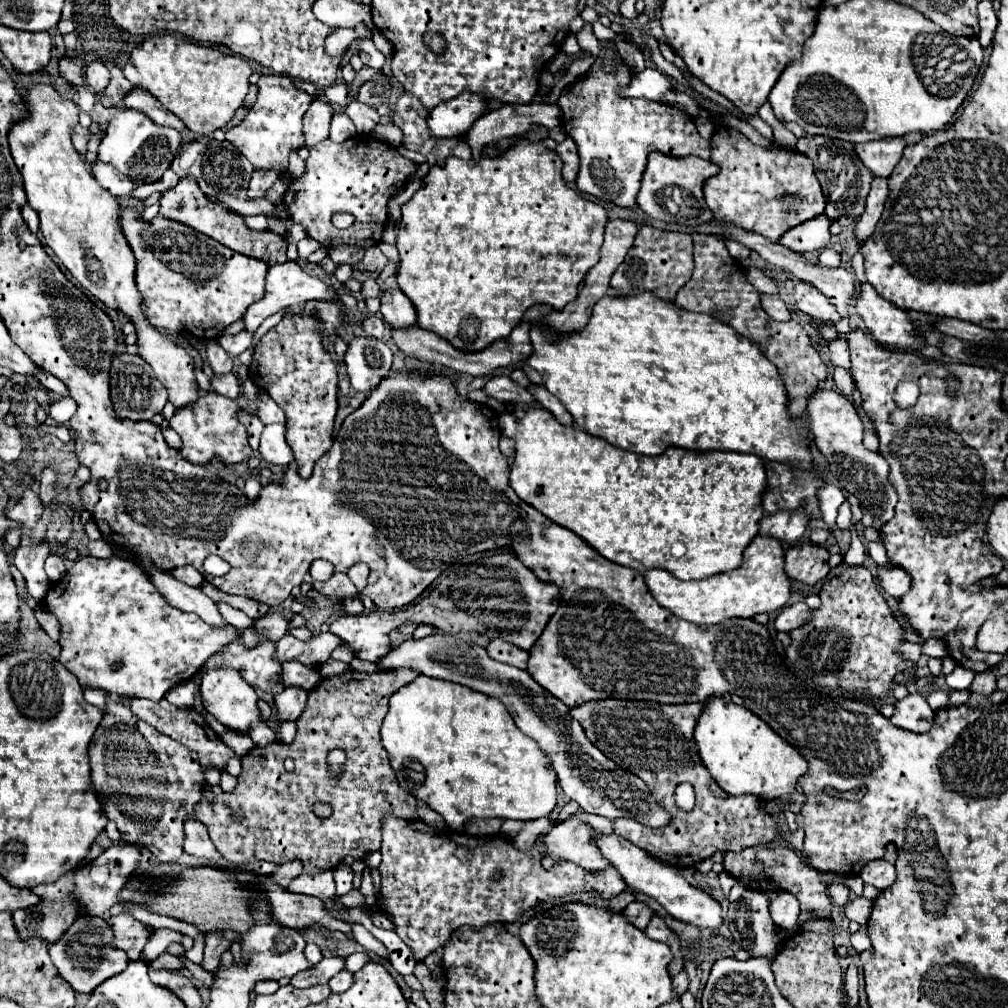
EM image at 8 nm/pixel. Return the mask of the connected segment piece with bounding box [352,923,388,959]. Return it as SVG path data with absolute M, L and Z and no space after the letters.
M352 923L352 931L354 931L354 939L366 949L366 951L370 951L370 953L374 953L374 955L378 955L378 957L382 957L382 959L388 959L388 951L386 951L386 947L370 933L370 931L366 931L362 925L358 925L358 923Z

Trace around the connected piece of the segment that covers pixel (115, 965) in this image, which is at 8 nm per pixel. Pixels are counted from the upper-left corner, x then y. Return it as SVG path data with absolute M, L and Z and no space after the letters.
M80 915L78 921L62 935L62 939L50 945L50 957L58 973L72 985L76 993L92 993L100 983L126 969L130 959L124 951L112 947L112 937L112 929L106 921Z

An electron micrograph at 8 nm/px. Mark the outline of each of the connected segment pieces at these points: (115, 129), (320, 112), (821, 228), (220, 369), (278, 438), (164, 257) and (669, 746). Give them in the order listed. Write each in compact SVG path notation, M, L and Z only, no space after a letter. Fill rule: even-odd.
M134 109L118 111L104 133L104 139L98 149L98 159L114 165L118 171L128 175L132 181L154 183L162 177L162 173L172 165L178 149L182 145L182 135L172 127L160 127L144 113L136 113Z
M314 99L310 109L304 115L304 137L306 147L312 147L324 139L328 139L330 121L334 115L334 107L324 99Z
M824 213L812 221L804 221L804 225L798 225L784 233L780 239L780 245L796 251L796 253L808 253L816 249L824 249L830 243L830 225L832 219L828 219Z
M208 341L206 343L206 353L208 353L208 361L212 365L212 371L216 375L226 375L232 373L232 357L218 345L218 341Z
M266 425L262 435L260 435L260 457L268 463L268 465L288 465L290 461L294 461L294 453L286 443L284 437L284 425Z
M124 209L120 211L120 229L136 257L136 285L144 297L144 313L154 327L168 331L186 331L202 341L216 339L222 331L244 317L246 309L264 297L264 277L268 265L252 257L234 253L232 249L212 241L204 233L196 233L192 227L172 221L168 217L156 215L152 221L144 221L140 211Z
M628 699L586 701L584 705L570 709L570 717L580 721L592 745L596 745L608 759L616 761L616 765L638 775L648 785L656 801L674 815L672 823L662 829L642 827L635 819L620 818L620 821L614 821L614 833L678 869L692 867L708 859L714 851L726 853L770 843L780 833L774 819L762 813L762 801L758 797L734 797L724 793L702 765L694 741L694 727L702 709L704 703L662 705ZM678 783L690 783L694 787L696 805L688 813L674 805L674 791Z

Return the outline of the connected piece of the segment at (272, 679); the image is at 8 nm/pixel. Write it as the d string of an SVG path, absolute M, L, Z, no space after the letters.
M242 641L230 643L228 647L224 647L220 653L212 655L204 669L212 669L220 663L236 669L244 681L248 681L250 685L260 687L264 693L268 695L276 695L280 693L280 689L284 689L282 685L282 665L272 657L274 655L275 643L265 641L256 647L256 649L246 649L242 645Z

